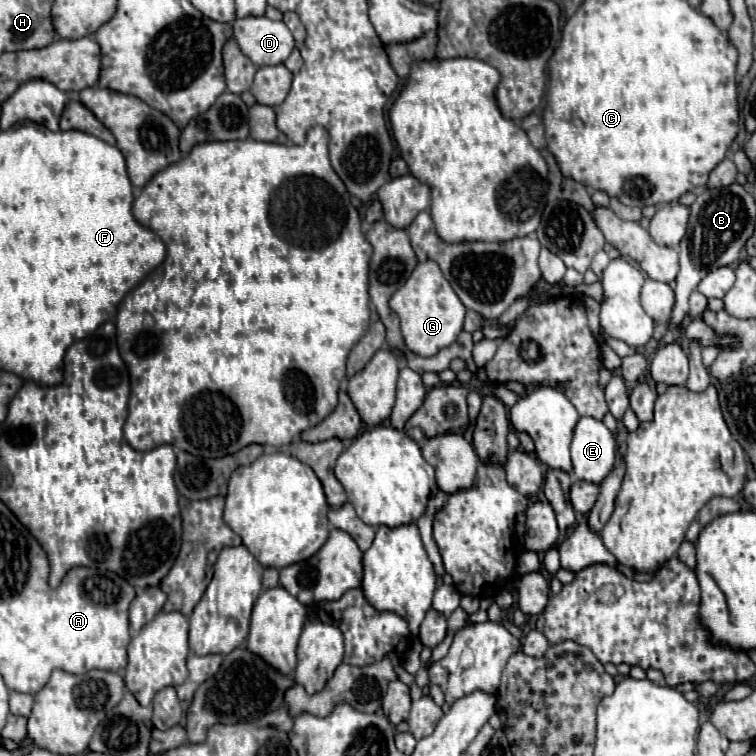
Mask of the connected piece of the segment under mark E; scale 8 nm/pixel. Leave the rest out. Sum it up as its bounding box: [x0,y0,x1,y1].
[572,416,616,484]

